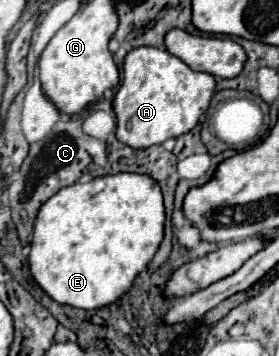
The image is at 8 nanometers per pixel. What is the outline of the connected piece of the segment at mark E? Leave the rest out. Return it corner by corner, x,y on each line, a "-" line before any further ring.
116,173
96,177
90,183
74,183
60,189
42,207
34,223
34,235
30,243
30,271
36,283
58,303
96,309
114,303
132,287
134,279
148,267
164,237
164,201
160,185
138,173

